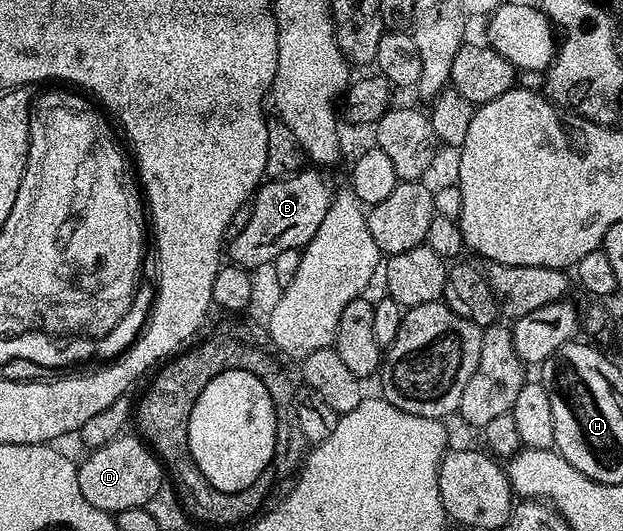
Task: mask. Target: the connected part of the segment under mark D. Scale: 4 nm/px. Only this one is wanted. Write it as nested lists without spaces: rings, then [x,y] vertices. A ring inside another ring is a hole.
[[[123,435],[112,439],[99,449],[89,450],[78,465],[80,491],[92,507],[111,515],[128,511],[128,507],[144,507],[152,495],[164,486],[164,470],[161,461],[154,456],[141,436]]]

